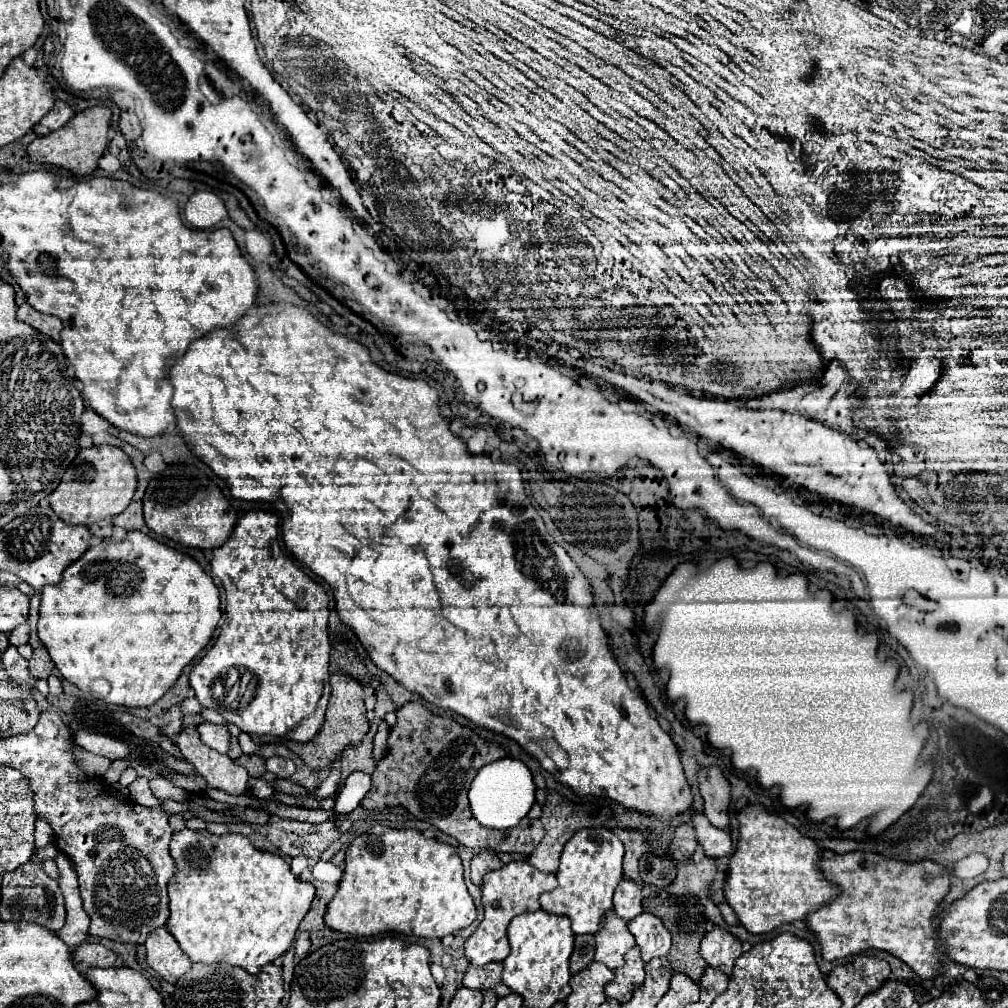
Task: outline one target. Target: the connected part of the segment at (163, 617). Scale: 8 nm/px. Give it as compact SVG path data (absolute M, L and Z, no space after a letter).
M127 532L123 540L103 540L99 546L89 548L79 560L75 560L61 576L61 582L55 586L43 586L41 590L41 608L39 608L39 640L47 648L51 660L59 668L61 676L75 684L79 690L91 694L97 699L101 699L107 704L119 704L119 706L153 706L181 676L181 670L209 644L217 624L221 618L221 608L219 608L219 590L213 584L211 576L203 572L203 568L187 554L177 552L155 538L143 534L143 532Z

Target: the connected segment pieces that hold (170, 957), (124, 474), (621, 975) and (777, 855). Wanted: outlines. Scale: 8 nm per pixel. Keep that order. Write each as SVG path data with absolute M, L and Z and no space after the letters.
M165 926L153 930L147 936L145 948L147 948L147 964L171 984L175 984L191 968L191 960L179 948L177 940Z
M101 444L79 450L75 462L67 468L59 486L49 494L49 504L63 522L89 526L121 514L129 506L135 488L137 478L129 456L121 448Z
M633 946L625 954L625 964L615 970L615 978L605 986L605 996L619 1002L629 1002L635 988L641 986L645 976L645 964L639 954L639 946Z
M749 804L739 814L741 838L729 862L725 896L741 924L753 934L767 934L783 924L805 920L807 914L823 908L841 894L841 888L827 882L819 868L821 842L801 836L783 818L767 812L761 804Z

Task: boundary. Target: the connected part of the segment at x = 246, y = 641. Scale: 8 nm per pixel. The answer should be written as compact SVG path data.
M251 510L247 512L235 526L231 538L227 544L217 548L213 552L211 560L211 570L215 576L219 576L223 588L225 588L225 624L219 632L219 638L215 640L215 646L201 658L201 662L191 670L189 682L191 688L195 690L195 698L203 708L211 708L219 712L227 722L239 726L243 732L251 736L273 736L273 738L285 738L293 742L309 742L315 738L315 734L321 730L325 722L325 708L329 702L329 652L331 652L331 642L329 642L329 632L327 632L327 622L329 622L329 598L317 582L313 582L285 552L281 550L277 542L277 516L273 512L263 512L263 510Z

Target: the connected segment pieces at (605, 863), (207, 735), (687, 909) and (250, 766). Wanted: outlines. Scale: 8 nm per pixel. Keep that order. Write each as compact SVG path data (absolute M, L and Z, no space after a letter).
M587 828L587 830L579 830L563 848L561 854L561 866L557 870L557 882L559 886L551 892L541 894L541 908L545 912L551 914L563 914L571 918L571 930L573 934L595 934L601 930L603 926L603 916L607 910L613 908L613 892L615 886L623 880L623 870L621 870L621 862L623 862L623 842L617 838L617 834L613 834L607 828Z
M203 722L199 726L195 726L195 730L199 732L201 736L201 742L217 752L227 752L229 750L229 732L223 728L223 726L217 726L217 724L209 724L209 722Z
M655 896L655 898L645 898L643 900L643 910L655 914L657 918L661 918L663 924L667 926L667 930L673 936L673 946L671 946L671 952L667 956L671 968L675 972L687 974L691 980L699 982L703 970L707 968L705 960L699 954L699 944L701 944L701 940L705 936L705 922L707 922L705 916L703 916L705 908L699 902L699 898L697 896L665 896L665 898Z
M241 754L237 760L235 760L239 766L247 768L249 776L253 778L261 778L265 774L265 760L261 756L255 756L255 754Z

